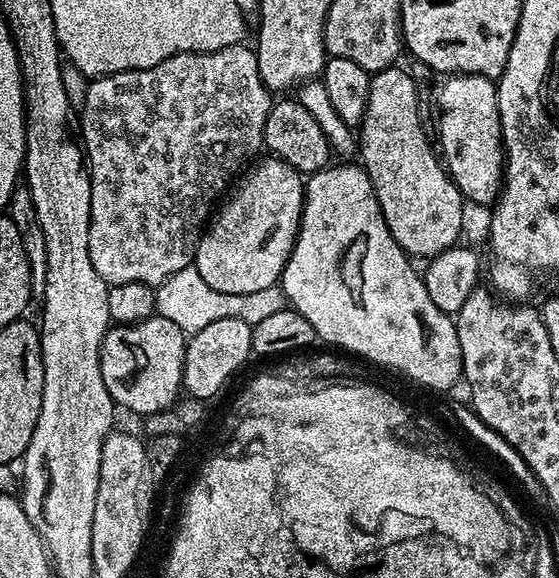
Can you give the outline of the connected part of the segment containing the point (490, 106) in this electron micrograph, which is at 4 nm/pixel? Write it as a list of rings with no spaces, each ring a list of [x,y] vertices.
[[[476,74],[444,77],[435,94],[439,109],[437,150],[447,175],[468,203],[494,207],[503,185],[503,137],[499,115],[499,88],[492,79]]]

